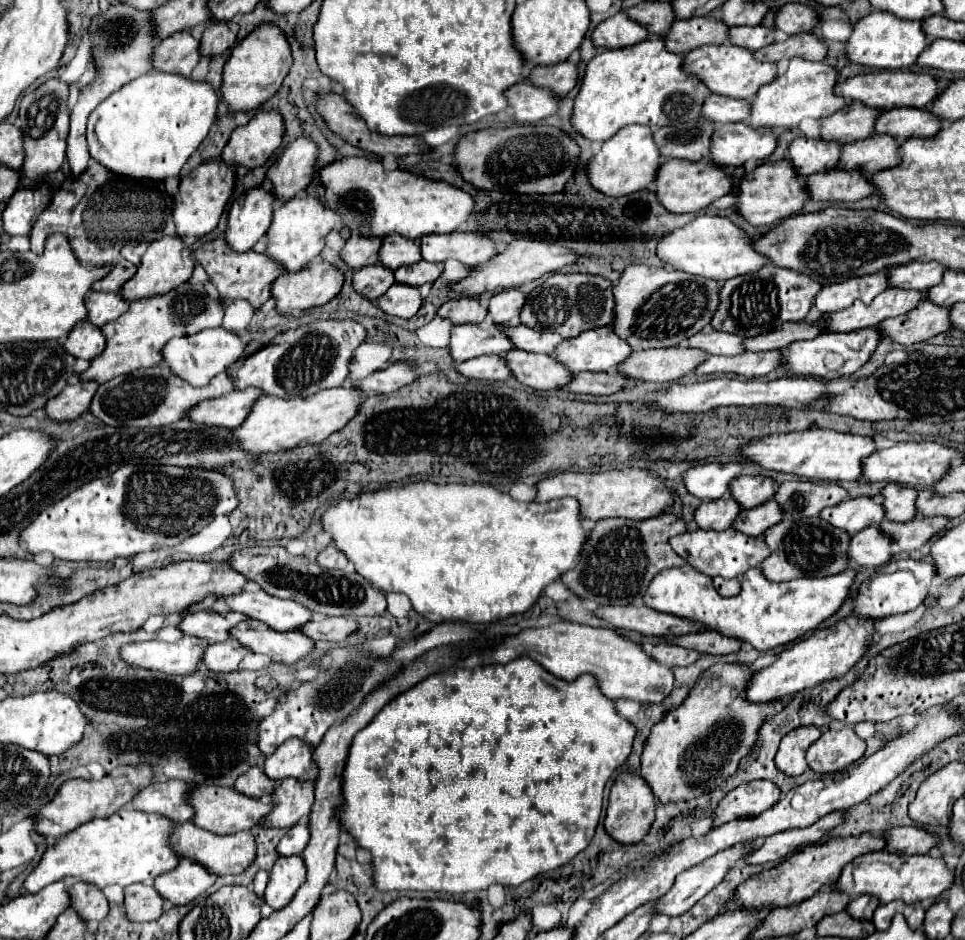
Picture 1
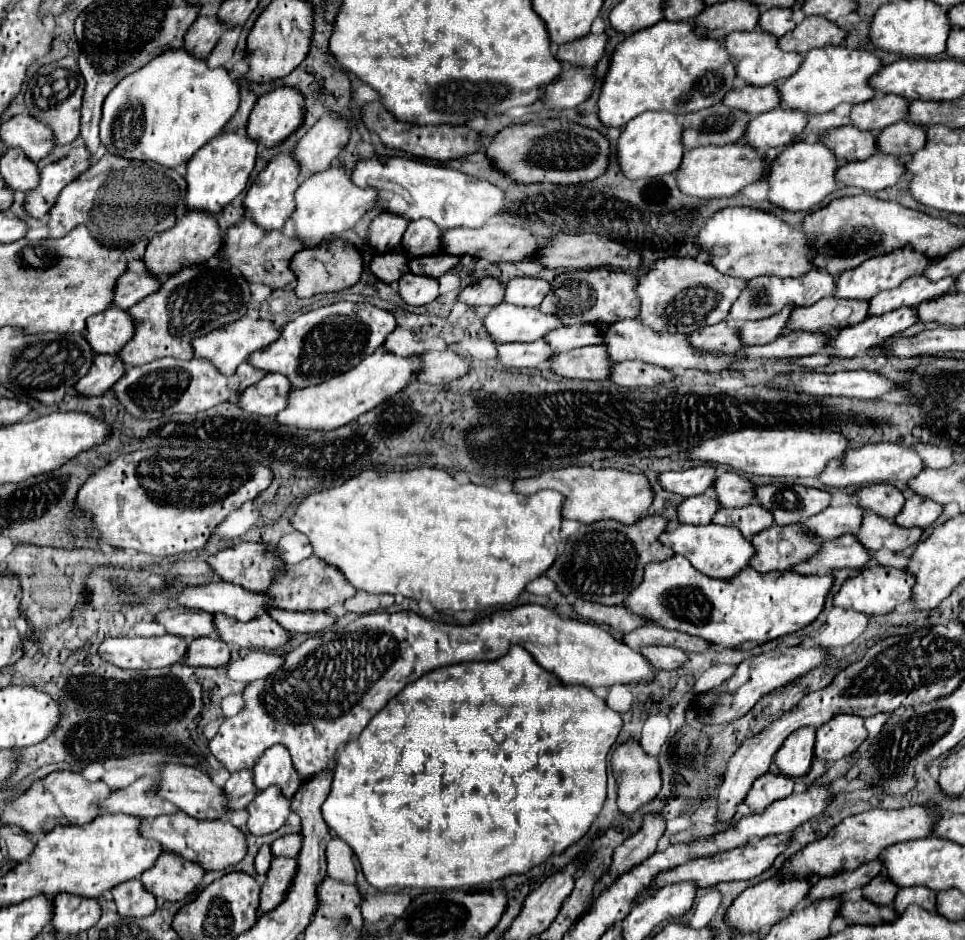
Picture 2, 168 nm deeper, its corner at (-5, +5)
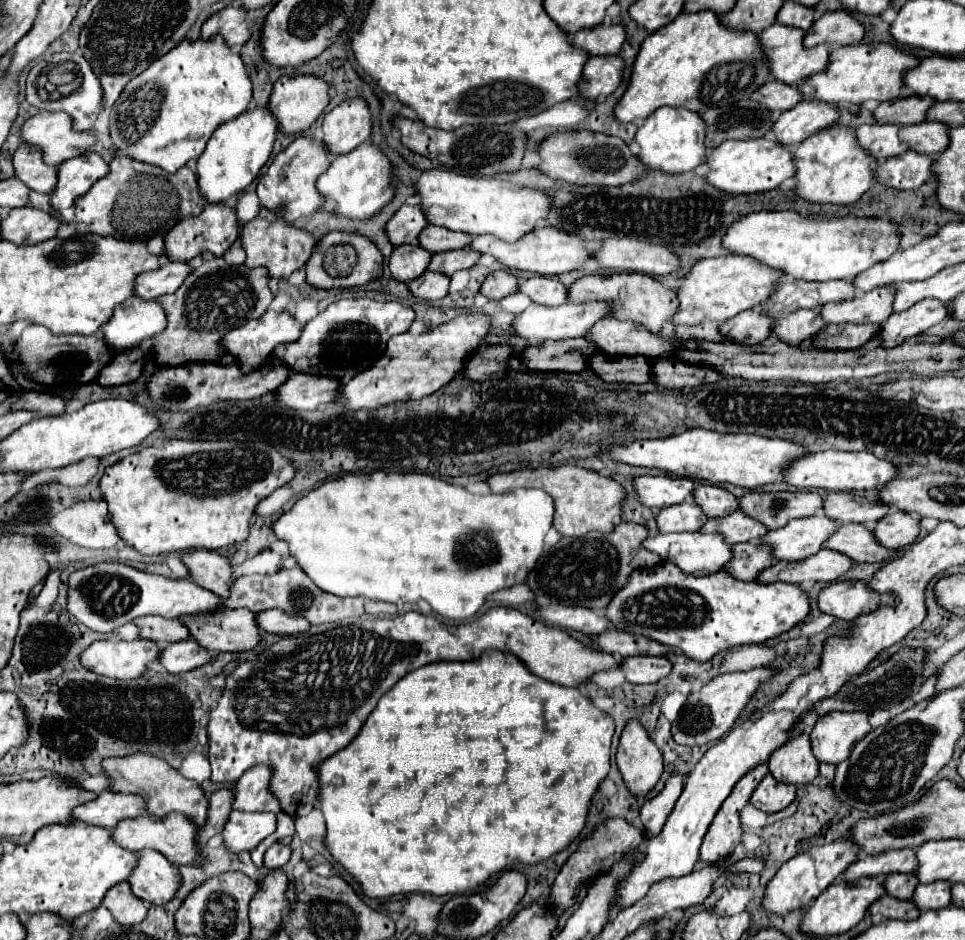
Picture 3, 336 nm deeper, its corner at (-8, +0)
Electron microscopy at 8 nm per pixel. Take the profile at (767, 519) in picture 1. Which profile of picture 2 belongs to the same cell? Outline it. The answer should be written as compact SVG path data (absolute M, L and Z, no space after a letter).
M750 504L744 508L720 508L712 522L736 526L746 538L752 538L754 534L770 528L774 524L774 516L764 506Z

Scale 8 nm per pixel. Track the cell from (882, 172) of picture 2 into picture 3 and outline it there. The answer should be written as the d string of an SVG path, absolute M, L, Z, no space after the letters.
M905 151L897 157L885 159L885 163L879 163L875 177L879 183L893 189L917 189L933 177L931 165L935 163L935 159L937 157L933 155Z

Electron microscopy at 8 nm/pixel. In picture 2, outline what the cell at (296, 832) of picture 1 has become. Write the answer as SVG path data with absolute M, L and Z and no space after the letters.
M286 834L278 840L272 842L272 854L274 856L292 856L296 858L298 856L298 846L302 846L302 834Z

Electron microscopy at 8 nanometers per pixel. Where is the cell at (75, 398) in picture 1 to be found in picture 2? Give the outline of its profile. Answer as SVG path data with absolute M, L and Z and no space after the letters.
M96 354L86 376L78 380L74 390L82 396L102 396L110 390L110 386L126 372L124 364L112 354Z

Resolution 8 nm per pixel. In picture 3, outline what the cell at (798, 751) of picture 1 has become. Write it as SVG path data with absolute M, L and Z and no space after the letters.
M797 735L779 747L769 759L769 773L781 783L811 783L819 775L809 735Z

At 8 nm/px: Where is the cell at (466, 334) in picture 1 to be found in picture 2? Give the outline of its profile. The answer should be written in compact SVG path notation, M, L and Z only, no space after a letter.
M506 302L492 308L482 322L488 336L496 342L532 342L548 330L562 326L556 316L542 314L538 308L522 308Z

